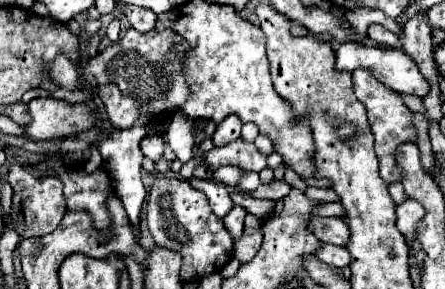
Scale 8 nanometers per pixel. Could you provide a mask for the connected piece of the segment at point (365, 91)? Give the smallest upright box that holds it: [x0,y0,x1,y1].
[352,68,418,185]

